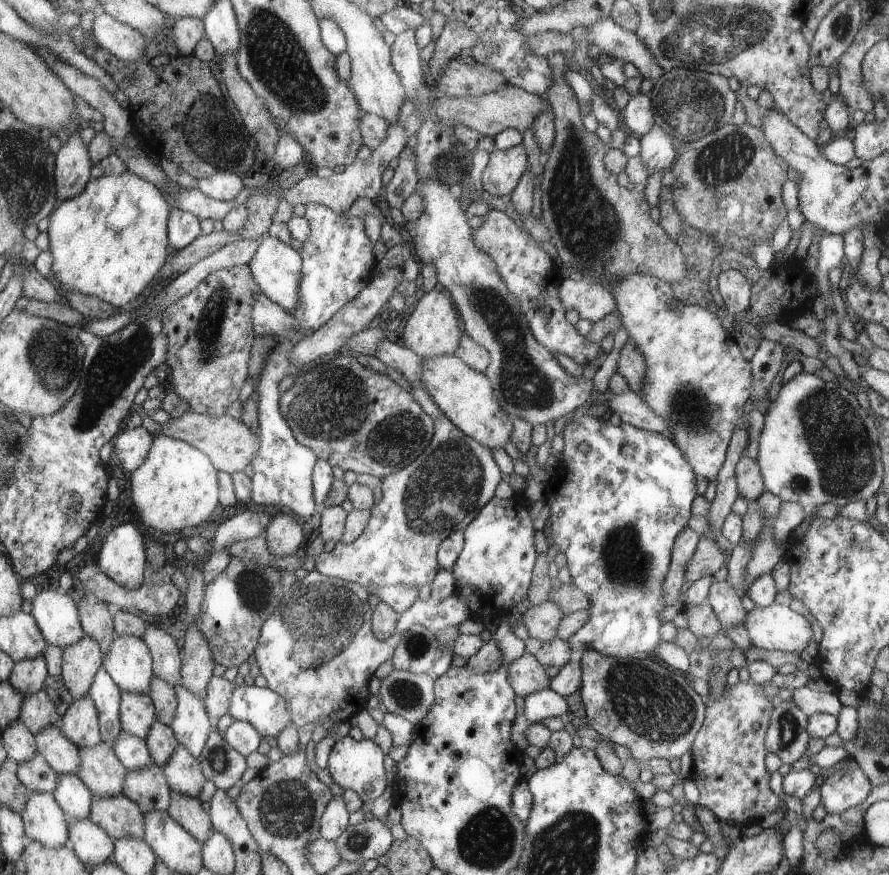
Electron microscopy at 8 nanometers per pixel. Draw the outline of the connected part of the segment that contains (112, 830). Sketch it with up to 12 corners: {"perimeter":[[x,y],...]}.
{"perimeter":[[124,793],[94,795],[89,816],[112,840],[144,837],[143,812]]}

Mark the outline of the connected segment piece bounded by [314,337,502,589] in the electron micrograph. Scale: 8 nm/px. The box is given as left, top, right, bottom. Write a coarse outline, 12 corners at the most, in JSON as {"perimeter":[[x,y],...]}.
{"perimeter":[[383,339],[435,422],[427,450],[383,478],[351,544],[314,558],[326,577],[424,589],[443,541],[502,481],[421,384],[421,358]]}

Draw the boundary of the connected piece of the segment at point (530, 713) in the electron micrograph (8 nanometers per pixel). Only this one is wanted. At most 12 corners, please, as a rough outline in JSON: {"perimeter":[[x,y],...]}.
{"perimeter":[[549,687],[524,697],[524,716],[538,723],[543,718],[566,715],[564,697]]}

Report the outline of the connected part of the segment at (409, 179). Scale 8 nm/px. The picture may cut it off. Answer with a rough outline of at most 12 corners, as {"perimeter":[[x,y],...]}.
{"perimeter":[[407,144],[386,186],[386,202],[400,209],[418,191],[413,146]]}

